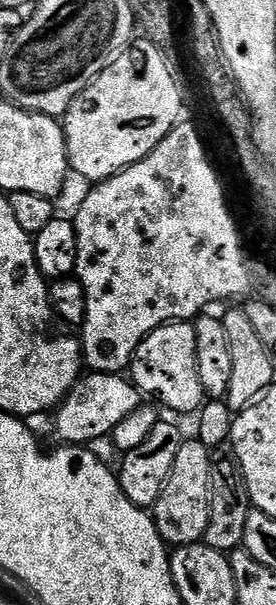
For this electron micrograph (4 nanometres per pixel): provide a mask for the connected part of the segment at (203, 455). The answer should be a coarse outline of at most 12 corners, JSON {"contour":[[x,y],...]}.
{"contour":[[182,441],[151,507],[173,548],[207,532],[211,450]]}

